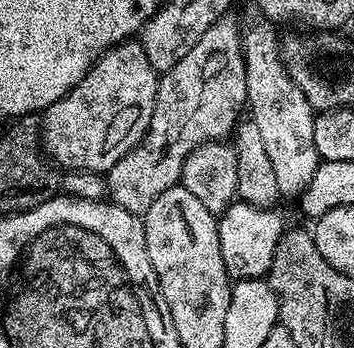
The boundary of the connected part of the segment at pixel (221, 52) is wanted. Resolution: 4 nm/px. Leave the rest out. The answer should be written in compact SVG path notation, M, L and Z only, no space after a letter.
M227 16L220 18L208 28L205 36L201 36L201 40L197 40L197 44L193 44L193 48L189 48L180 62L162 71L146 136L125 156L121 156L111 170L106 171L107 193L116 206L136 216L146 214L149 204L153 204L161 192L180 185L185 160L198 146L226 139L236 129L239 109L244 109L247 101L247 65L243 59L240 23L229 19Z

